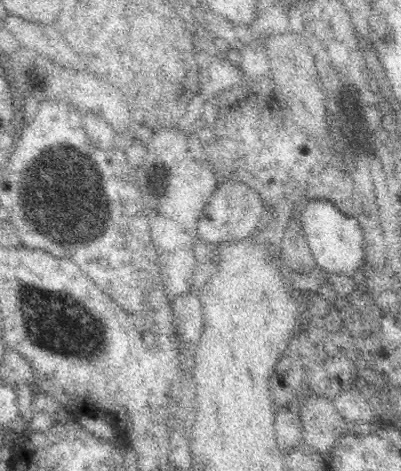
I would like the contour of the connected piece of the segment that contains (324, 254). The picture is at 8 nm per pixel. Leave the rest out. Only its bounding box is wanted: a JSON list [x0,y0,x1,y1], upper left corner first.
[300,201,365,281]

